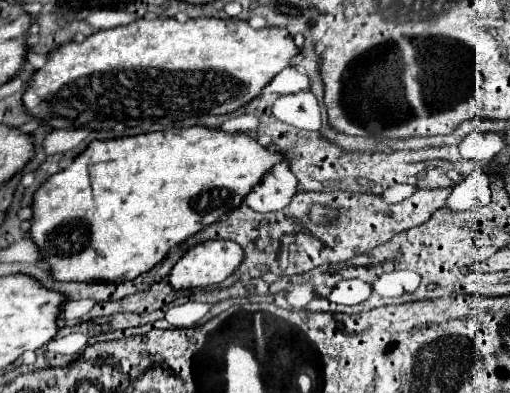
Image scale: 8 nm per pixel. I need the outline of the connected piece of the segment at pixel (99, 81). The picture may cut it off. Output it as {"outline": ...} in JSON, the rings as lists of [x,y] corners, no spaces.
{"outline":[[[199,17],[199,19],[189,19],[185,23],[179,23],[177,19],[137,19],[129,25],[121,25],[115,29],[107,29],[107,31],[97,31],[93,35],[89,35],[85,41],[77,43],[77,41],[69,41],[63,43],[59,47],[55,47],[49,55],[47,55],[47,63],[37,69],[31,75],[29,87],[23,93],[23,107],[25,111],[35,117],[37,121],[41,121],[41,125],[47,125],[51,129],[89,129],[95,133],[113,133],[115,137],[129,137],[129,135],[141,135],[147,131],[163,131],[163,129],[173,129],[175,121],[183,121],[189,117],[203,117],[203,115],[219,115],[219,113],[231,113],[237,111],[241,105],[249,103],[251,99],[255,99],[261,89],[271,81],[271,77],[275,77],[279,71],[283,71],[285,67],[291,65],[291,59],[299,53],[293,37],[287,33],[287,29],[277,29],[277,27],[267,27],[267,29],[253,29],[247,21],[237,21],[237,23],[225,23],[223,19],[213,19],[213,17]]]}

